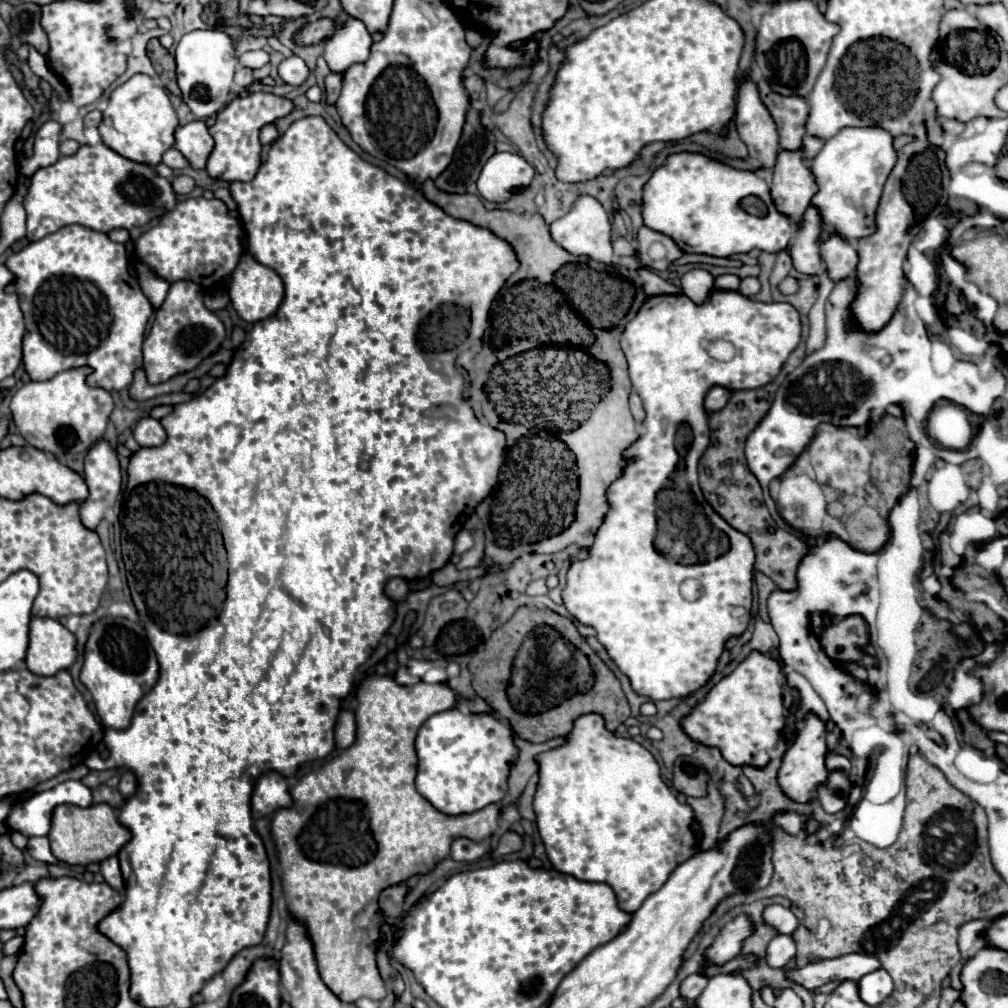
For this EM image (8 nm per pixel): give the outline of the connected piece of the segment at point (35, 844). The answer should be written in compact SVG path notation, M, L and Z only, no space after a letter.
M30 837L28 839L28 853L36 859L42 861L46 865L56 865L58 859L50 853L50 843L48 837Z

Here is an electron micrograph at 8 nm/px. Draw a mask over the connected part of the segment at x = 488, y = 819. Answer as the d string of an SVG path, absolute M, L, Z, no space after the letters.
M392 675L368 677L358 691L356 743L330 759L320 771L302 777L290 789L294 807L280 809L272 819L272 837L280 851L282 887L288 911L306 923L314 943L320 977L344 1003L354 1003L360 997L380 1001L388 995L376 967L376 953L372 949L372 943L376 941L374 927L378 925L378 915L374 913L370 901L378 901L378 895L386 885L406 881L414 873L426 873L428 865L436 857L440 861L450 853L454 839L468 837L472 841L484 841L498 827L500 817L494 803L468 815L444 815L416 791L414 779L418 757L414 739L418 729L430 715L448 711L456 707L456 703L458 695L446 683L428 685L418 681L416 685L406 687L396 683Z

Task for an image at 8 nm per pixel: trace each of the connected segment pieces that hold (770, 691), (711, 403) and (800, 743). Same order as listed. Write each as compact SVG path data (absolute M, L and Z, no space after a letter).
M754 651L728 677L710 689L708 697L682 721L682 727L694 741L718 747L732 765L764 767L770 761L768 751L776 745L780 731L784 729L786 709L780 695L782 685L784 677L778 661Z
M714 387L714 389L710 389L710 393L708 393L706 399L704 399L706 411L708 411L708 413L720 411L720 409L728 403L730 395L732 395L732 393L730 393L730 389L726 389L726 387Z
M808 713L804 717L804 727L796 731L794 743L784 753L782 767L778 771L778 783L790 799L800 801L800 803L806 803L812 799L812 789L818 787L820 783L824 783L828 777L828 769L824 765L826 753L828 753L828 749L826 749L826 723L820 717Z

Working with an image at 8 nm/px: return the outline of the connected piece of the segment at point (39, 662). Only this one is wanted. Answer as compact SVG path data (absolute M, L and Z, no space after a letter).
M32 617L26 667L34 675L54 675L60 669L68 669L76 657L74 633L56 619Z

